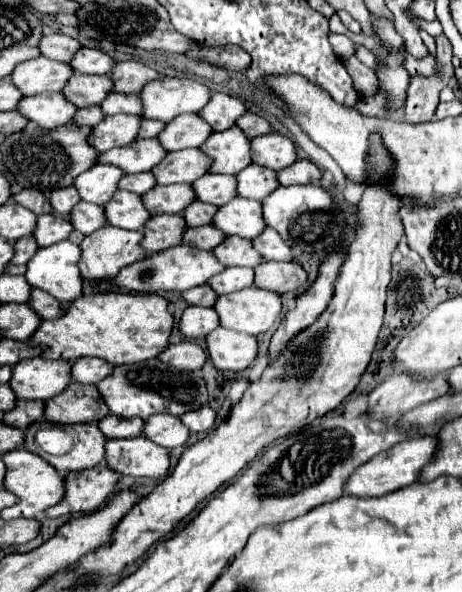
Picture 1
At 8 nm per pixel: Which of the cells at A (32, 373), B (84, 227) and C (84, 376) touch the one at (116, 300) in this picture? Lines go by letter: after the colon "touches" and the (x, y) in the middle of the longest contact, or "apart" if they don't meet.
A: touches (55, 359)
B: apart
C: touches (96, 356)

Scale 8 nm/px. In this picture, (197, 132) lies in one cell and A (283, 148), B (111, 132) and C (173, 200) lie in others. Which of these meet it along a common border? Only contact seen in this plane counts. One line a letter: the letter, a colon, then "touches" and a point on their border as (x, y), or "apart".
A: apart
B: apart
C: apart

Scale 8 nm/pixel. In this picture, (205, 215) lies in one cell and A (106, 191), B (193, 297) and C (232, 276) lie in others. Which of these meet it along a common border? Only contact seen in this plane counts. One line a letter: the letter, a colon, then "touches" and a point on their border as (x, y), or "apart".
A: apart
B: apart
C: apart

